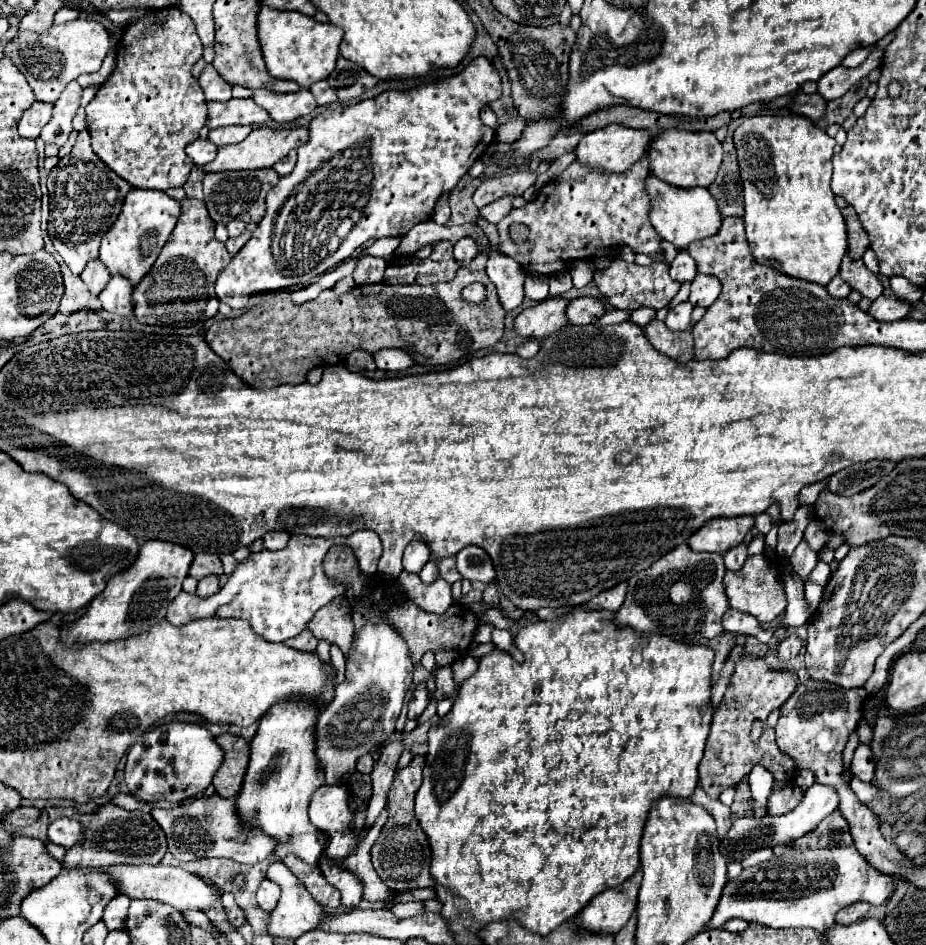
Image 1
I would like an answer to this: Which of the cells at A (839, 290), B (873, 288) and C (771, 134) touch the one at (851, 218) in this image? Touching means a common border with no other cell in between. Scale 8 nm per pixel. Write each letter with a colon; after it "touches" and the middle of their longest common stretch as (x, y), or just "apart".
A: apart
B: touches (853, 258)
C: touches (844, 223)

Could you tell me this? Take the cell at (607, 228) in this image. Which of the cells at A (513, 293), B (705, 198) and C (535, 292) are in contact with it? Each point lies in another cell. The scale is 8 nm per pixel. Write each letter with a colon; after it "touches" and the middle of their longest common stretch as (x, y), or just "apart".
A: touches (513, 260)
B: touches (649, 208)
C: touches (538, 274)

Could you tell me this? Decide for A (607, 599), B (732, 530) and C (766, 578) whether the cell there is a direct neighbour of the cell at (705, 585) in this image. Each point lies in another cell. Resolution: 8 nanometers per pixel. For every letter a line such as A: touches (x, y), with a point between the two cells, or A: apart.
A: touches (624, 596)
B: touches (701, 551)
C: touches (724, 589)

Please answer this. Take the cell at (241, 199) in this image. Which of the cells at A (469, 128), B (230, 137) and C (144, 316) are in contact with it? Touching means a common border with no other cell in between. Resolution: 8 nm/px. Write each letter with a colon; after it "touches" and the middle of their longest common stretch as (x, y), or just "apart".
A: touches (265, 200)
B: apart
C: touches (208, 212)

